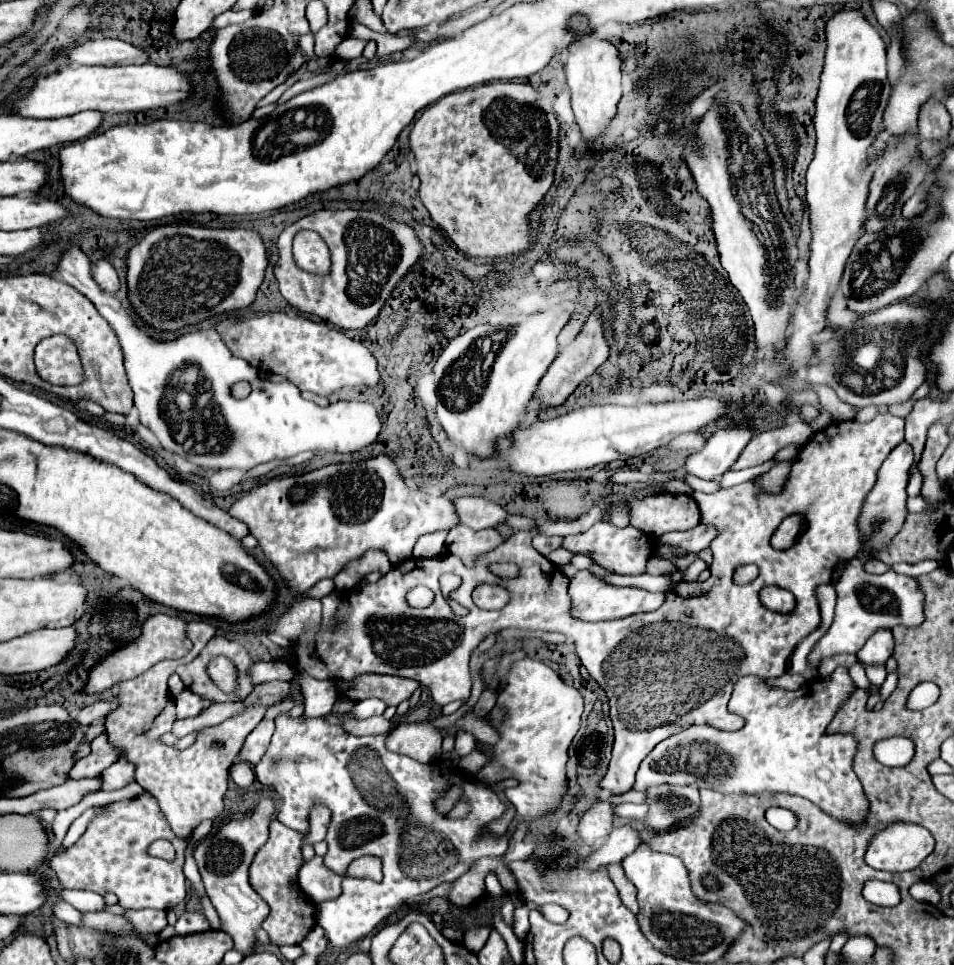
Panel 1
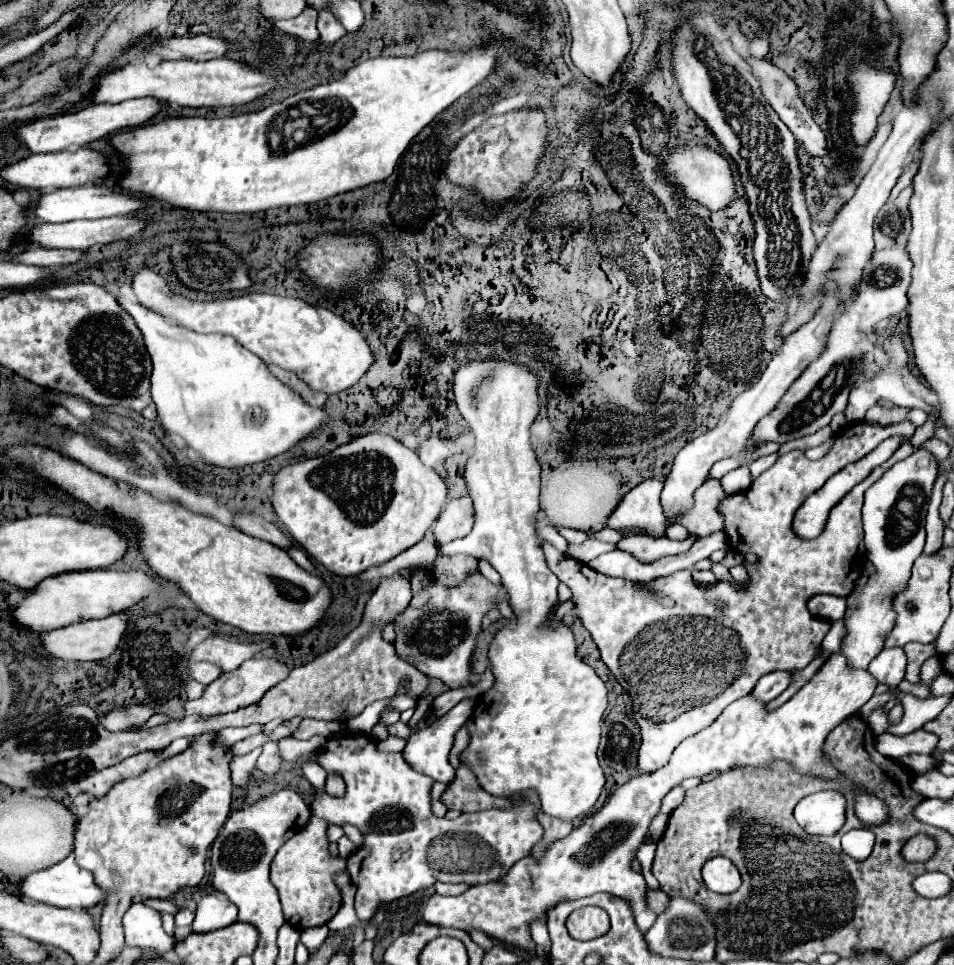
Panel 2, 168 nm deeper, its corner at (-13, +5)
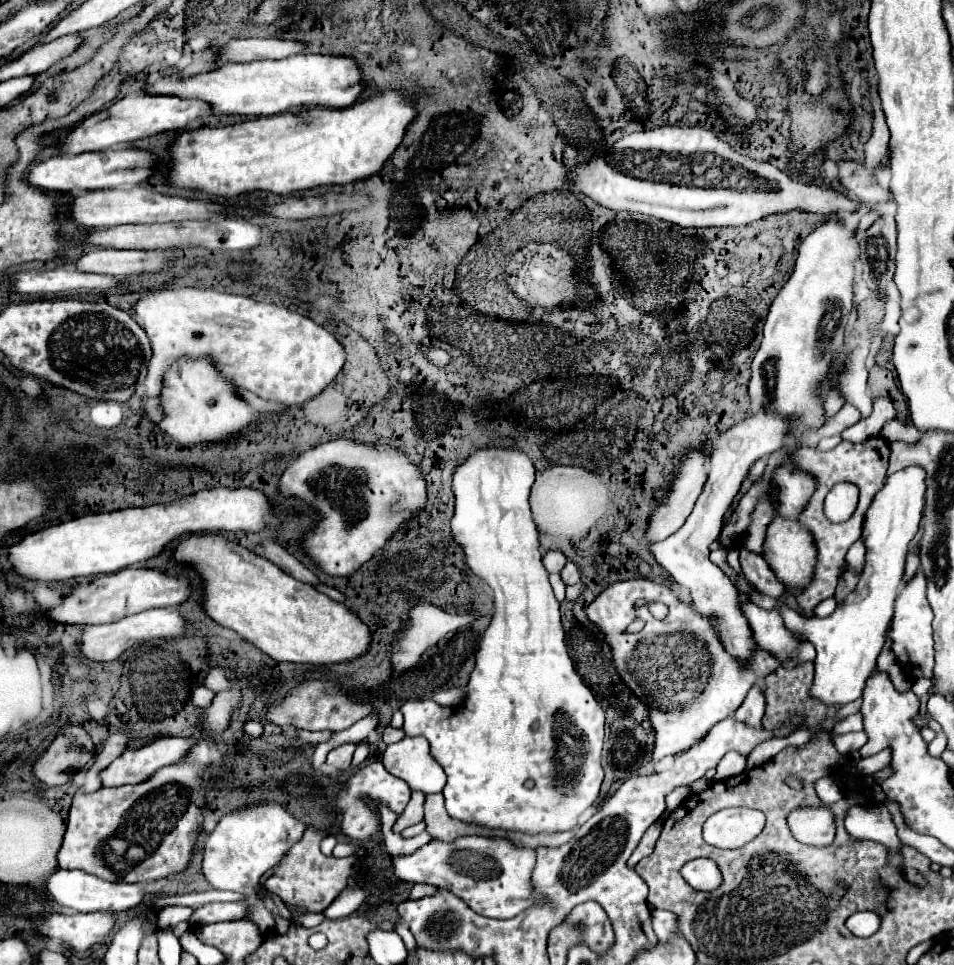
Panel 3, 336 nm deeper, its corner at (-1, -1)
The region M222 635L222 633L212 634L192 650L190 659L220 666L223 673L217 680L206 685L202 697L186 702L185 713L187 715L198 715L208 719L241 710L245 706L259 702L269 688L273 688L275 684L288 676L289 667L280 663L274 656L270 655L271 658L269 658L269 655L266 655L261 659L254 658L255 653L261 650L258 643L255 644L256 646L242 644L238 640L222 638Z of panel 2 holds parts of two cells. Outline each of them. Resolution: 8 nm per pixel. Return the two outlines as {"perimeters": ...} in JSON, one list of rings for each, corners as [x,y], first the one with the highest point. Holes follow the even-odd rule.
{"perimeters":[[[[222,633],[212,634],[205,638],[196,649],[192,650],[190,659],[205,661],[221,667],[223,672],[230,672],[241,667],[245,660],[254,657],[260,651],[258,643],[242,644],[238,640],[222,638]]],[[[266,655],[261,659],[255,659],[254,657],[245,660],[241,667],[236,668],[230,672],[223,672],[217,680],[206,685],[204,695],[197,700],[190,700],[186,702],[185,713],[187,715],[198,715],[206,719],[213,716],[220,716],[229,712],[235,712],[241,710],[245,706],[251,706],[255,702],[259,702],[263,694],[267,692],[269,688],[273,688],[275,684],[287,678],[290,671],[289,667],[280,663],[274,656]]]]}

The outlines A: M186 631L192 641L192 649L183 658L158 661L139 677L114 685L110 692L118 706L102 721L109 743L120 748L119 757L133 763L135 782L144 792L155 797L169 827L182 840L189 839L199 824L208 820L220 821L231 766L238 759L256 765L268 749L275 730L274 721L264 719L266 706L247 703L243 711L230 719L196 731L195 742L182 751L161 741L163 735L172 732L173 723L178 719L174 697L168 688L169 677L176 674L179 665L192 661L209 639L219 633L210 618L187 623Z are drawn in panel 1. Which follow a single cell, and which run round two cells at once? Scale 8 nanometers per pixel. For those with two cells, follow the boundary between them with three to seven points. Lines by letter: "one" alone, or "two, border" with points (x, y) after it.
A: two, border (263, 719), (244, 738), (238, 750), (237, 756), (239, 758)

